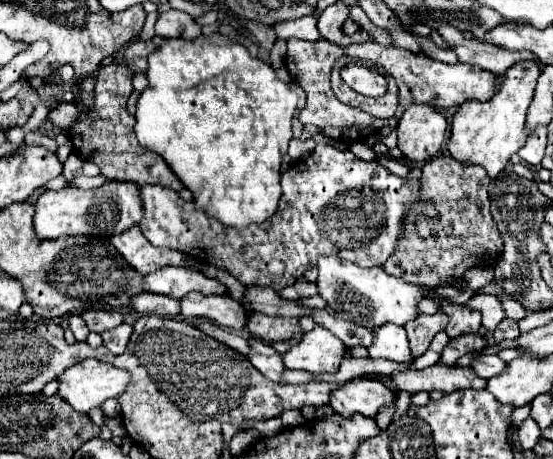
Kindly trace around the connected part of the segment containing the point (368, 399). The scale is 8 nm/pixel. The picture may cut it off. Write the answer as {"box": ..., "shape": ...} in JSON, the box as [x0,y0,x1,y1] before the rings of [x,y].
{"box":[331,379,395,417],"shape":[[[357,379],[347,381],[341,389],[331,393],[331,407],[341,417],[351,417],[361,413],[365,417],[375,417],[381,407],[395,403],[395,393],[389,391],[381,381]]]}

